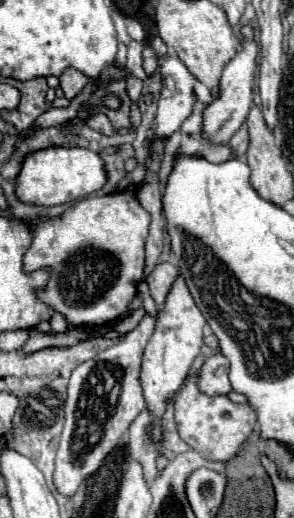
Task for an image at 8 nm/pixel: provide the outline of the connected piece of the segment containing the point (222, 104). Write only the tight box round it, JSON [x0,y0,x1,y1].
[203,24,259,142]

